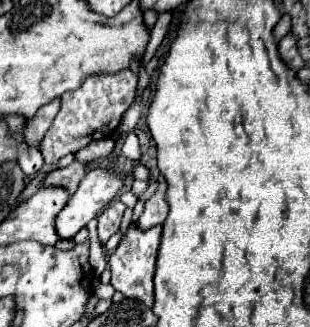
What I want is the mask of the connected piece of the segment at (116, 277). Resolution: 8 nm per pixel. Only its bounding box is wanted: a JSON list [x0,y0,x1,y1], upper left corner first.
[108,225,162,307]

